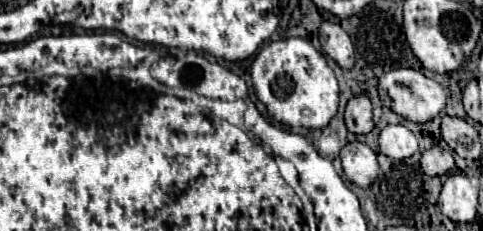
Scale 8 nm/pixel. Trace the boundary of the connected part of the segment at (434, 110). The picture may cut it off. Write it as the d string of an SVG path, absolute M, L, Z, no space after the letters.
M396 69L396 71L382 75L378 81L378 91L380 91L382 101L394 113L402 115L404 119L408 119L412 123L420 123L420 125L438 117L448 101L448 93L438 81L434 81L434 79L422 75L420 71L414 71L414 69Z

